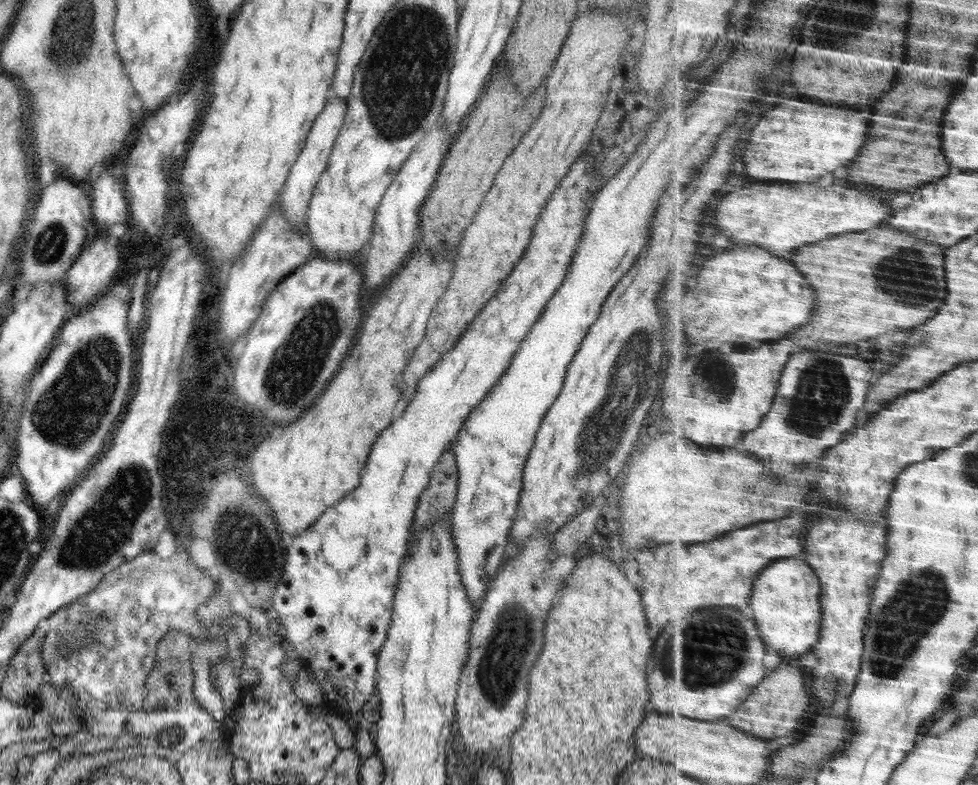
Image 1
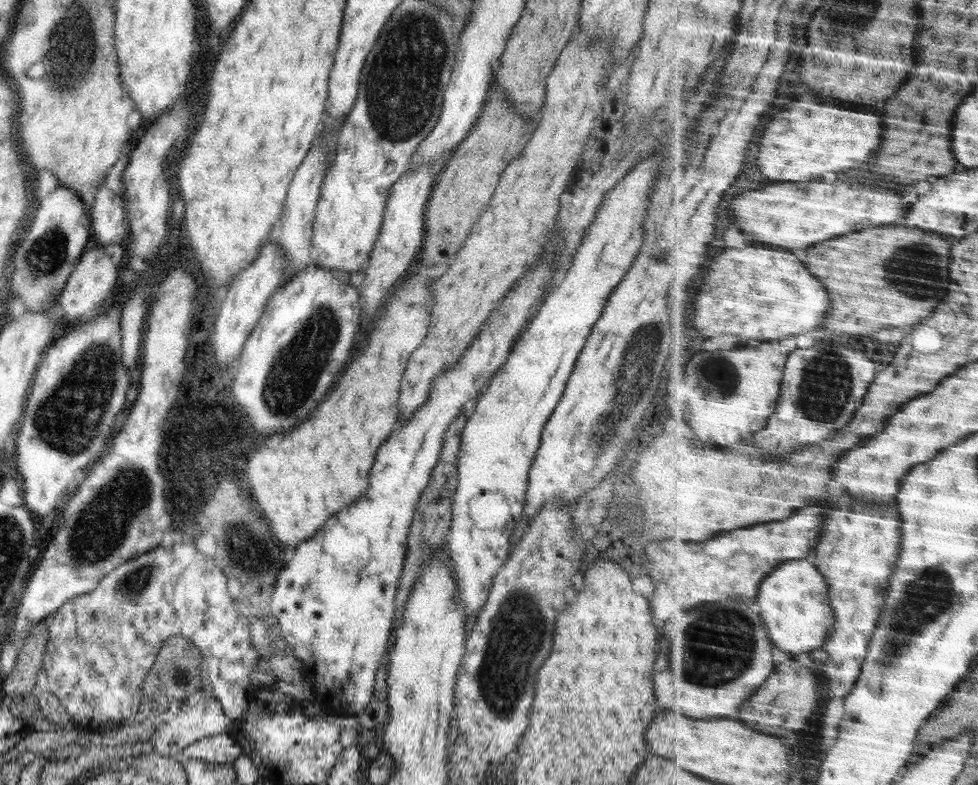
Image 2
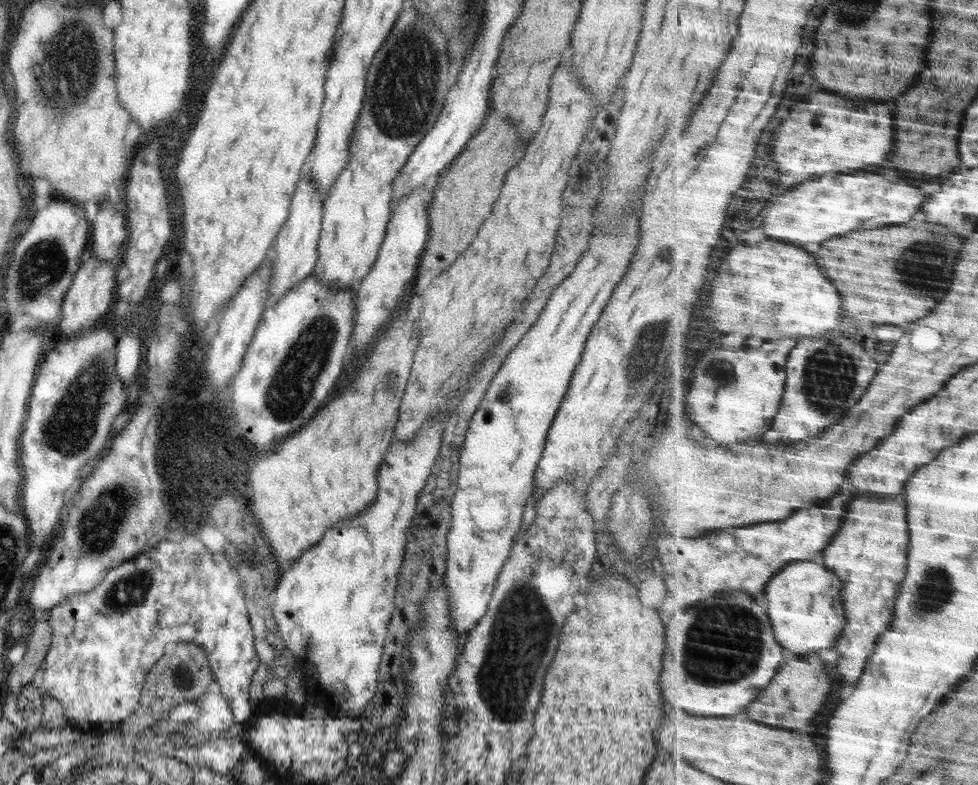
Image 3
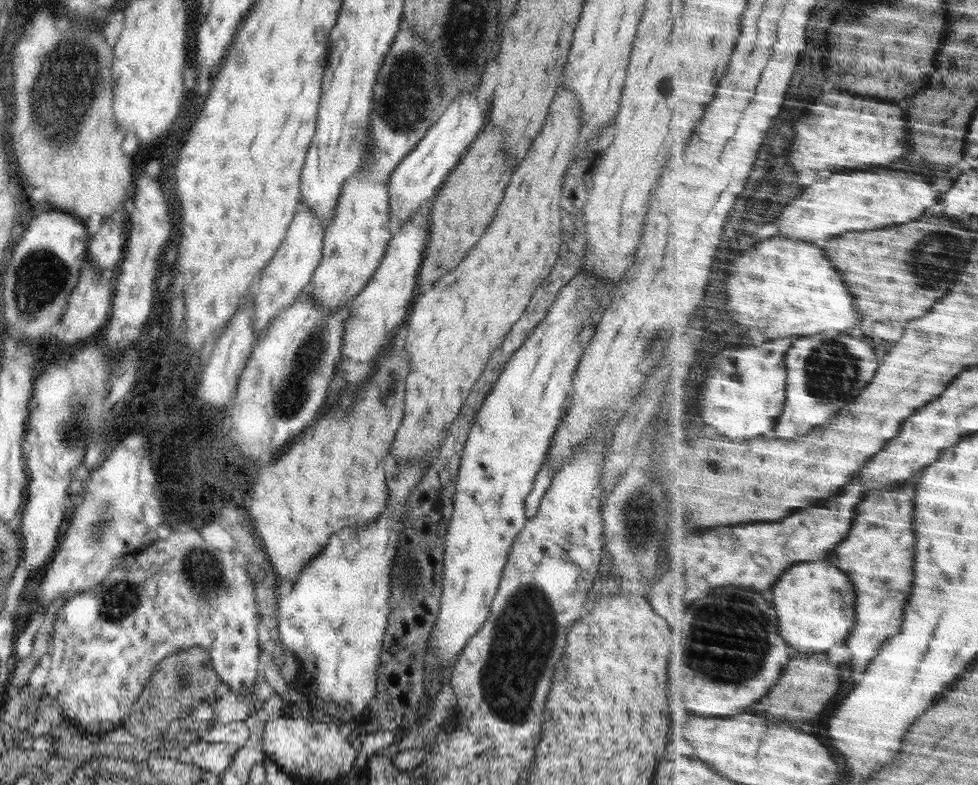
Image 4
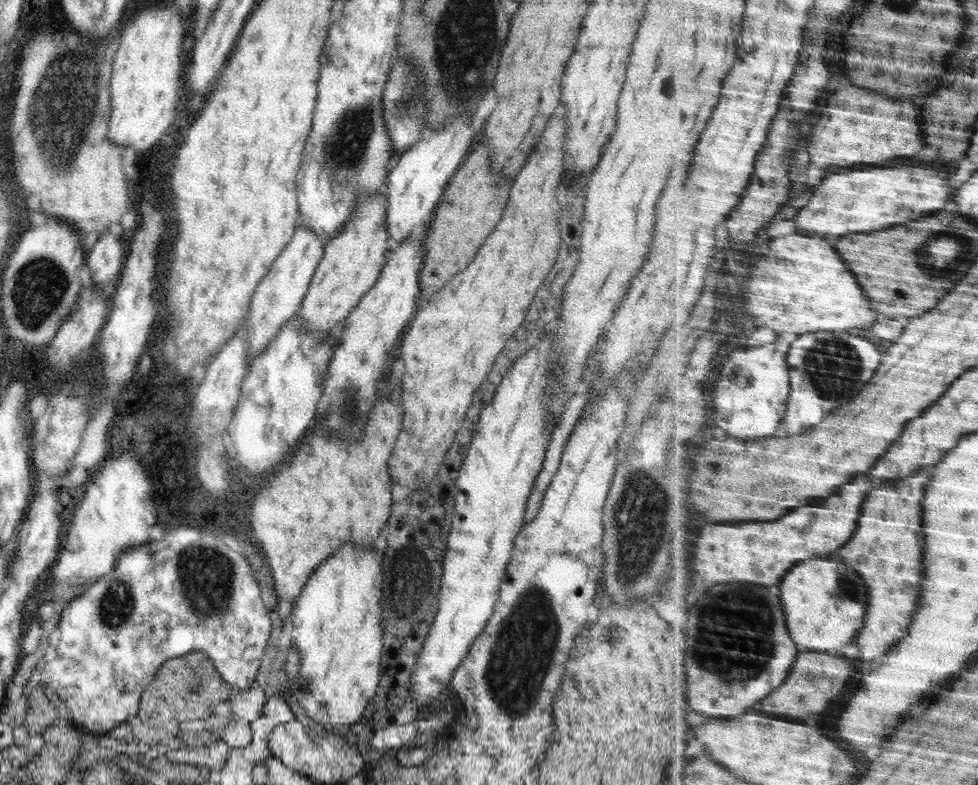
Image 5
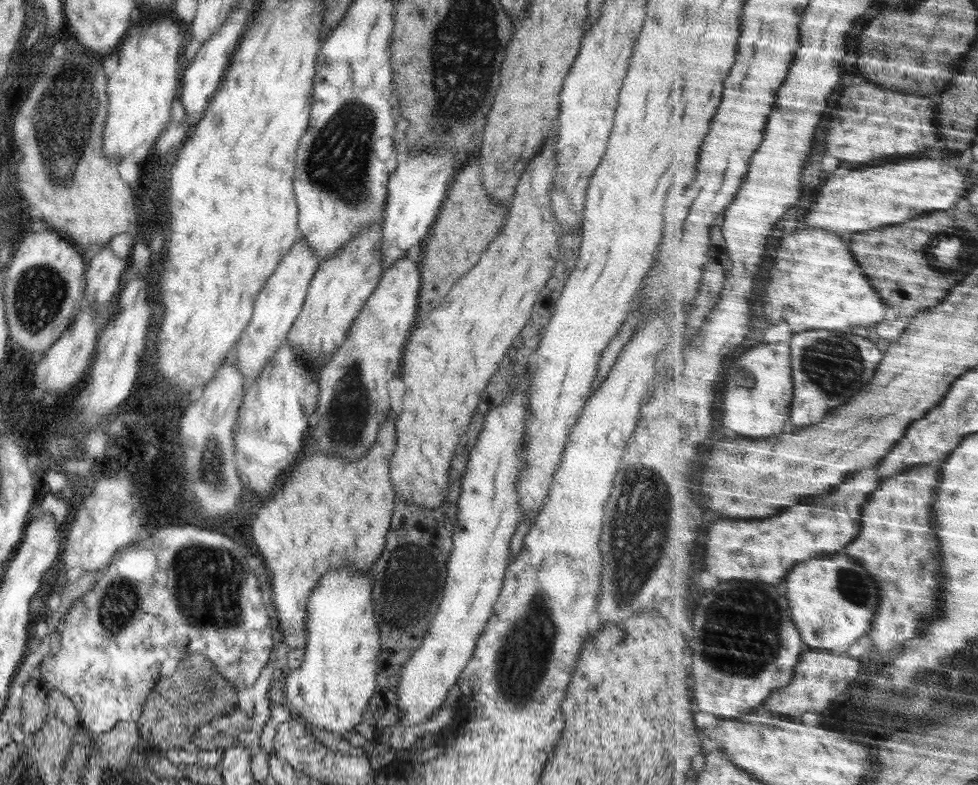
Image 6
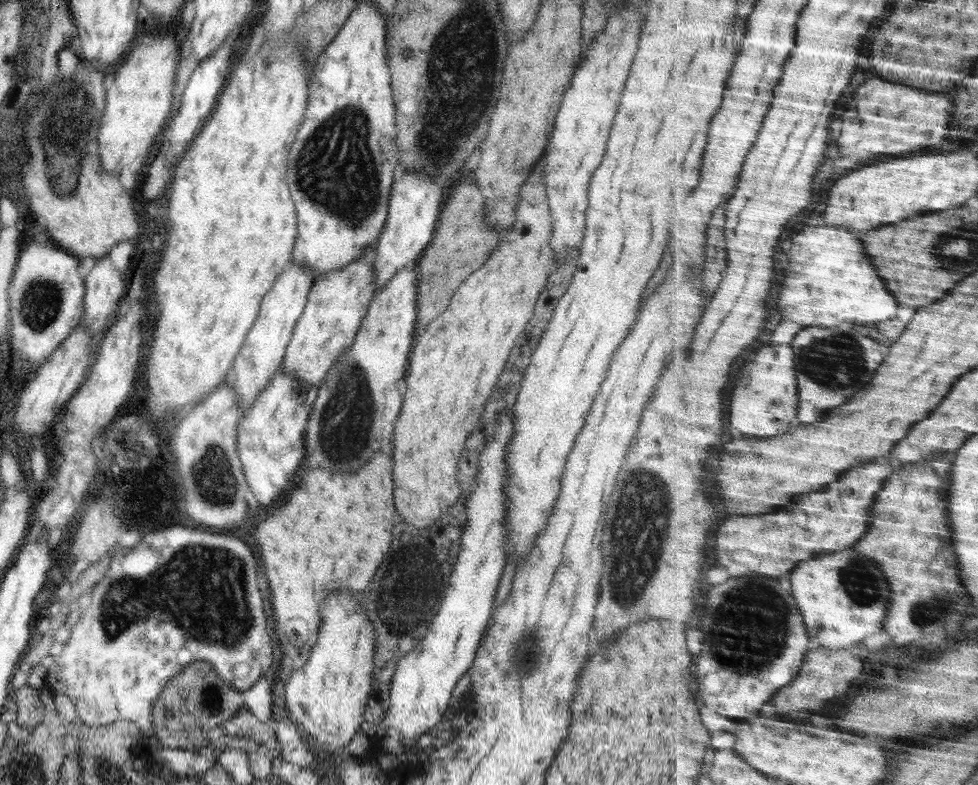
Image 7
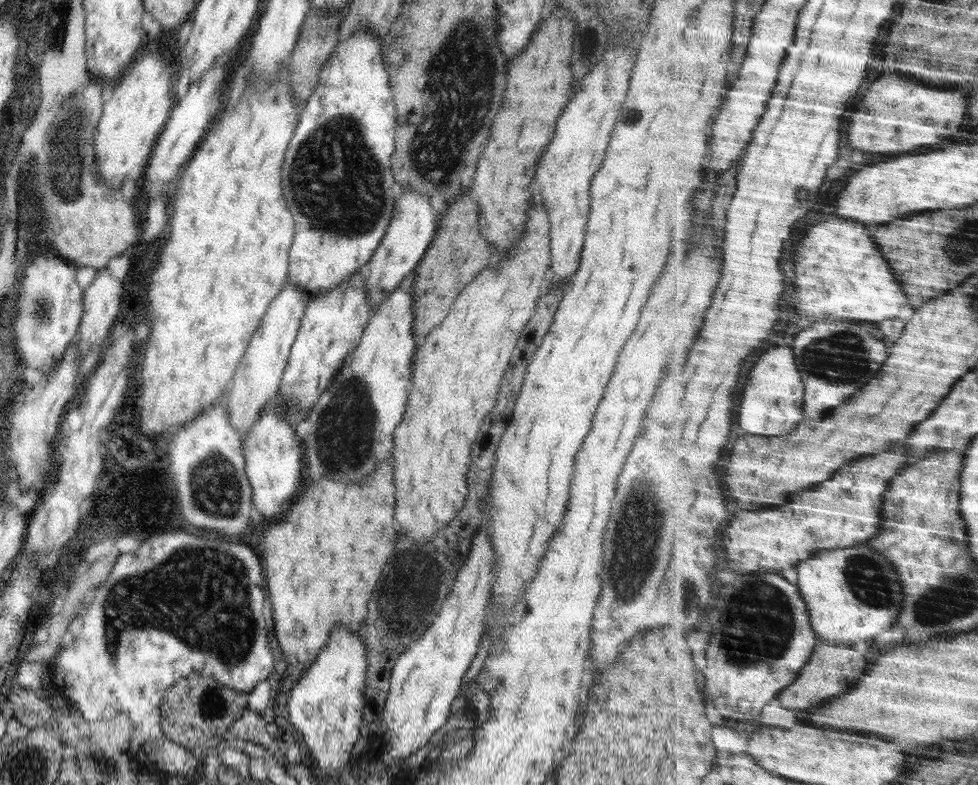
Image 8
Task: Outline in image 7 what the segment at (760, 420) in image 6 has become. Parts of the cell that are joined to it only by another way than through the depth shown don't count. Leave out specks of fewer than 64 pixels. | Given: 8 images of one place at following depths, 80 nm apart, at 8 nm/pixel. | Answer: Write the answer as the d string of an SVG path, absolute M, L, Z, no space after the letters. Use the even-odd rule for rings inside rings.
M776 344L776 346L766 346L760 352L757 352L754 362L748 361L744 368L736 372L736 388L732 392L732 426L748 436L782 436L790 428L792 430L801 417L801 385L798 380L798 371L796 370L796 352L791 344Z

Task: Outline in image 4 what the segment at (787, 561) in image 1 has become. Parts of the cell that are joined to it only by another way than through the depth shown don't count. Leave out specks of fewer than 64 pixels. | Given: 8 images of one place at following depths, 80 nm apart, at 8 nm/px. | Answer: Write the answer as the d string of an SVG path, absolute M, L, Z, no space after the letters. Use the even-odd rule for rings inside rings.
M828 560L801 562L789 568L776 584L774 606L778 611L778 619L782 622L782 636L786 638L786 642L790 642L790 646L794 646L794 654L824 653L832 646L844 645L858 624L857 590L854 581L845 570Z

